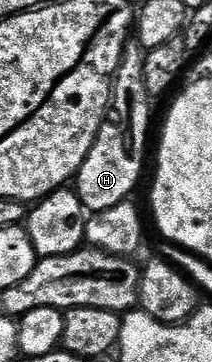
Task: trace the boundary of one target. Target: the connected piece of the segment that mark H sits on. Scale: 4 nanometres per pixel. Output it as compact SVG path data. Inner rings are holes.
M137 41L127 42L112 80L106 120L76 176L76 190L87 212L112 209L112 205L127 202L142 179L142 166L146 163L146 110L152 106L148 85L144 85L145 60L142 46Z

